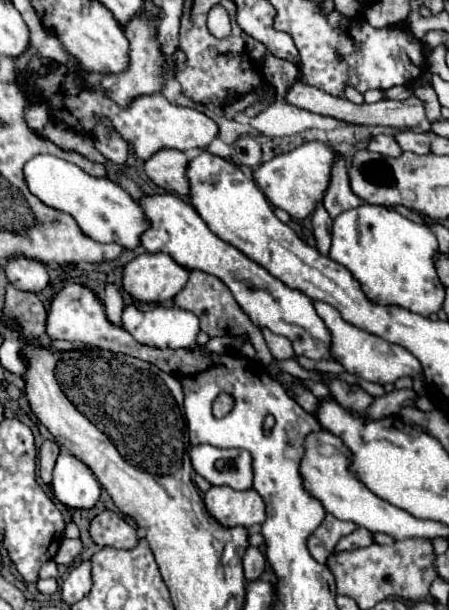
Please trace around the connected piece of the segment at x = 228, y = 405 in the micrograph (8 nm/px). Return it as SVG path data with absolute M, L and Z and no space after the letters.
M221 393L213 403L213 415L215 417L225 417L231 409L233 409L233 397L227 393Z

